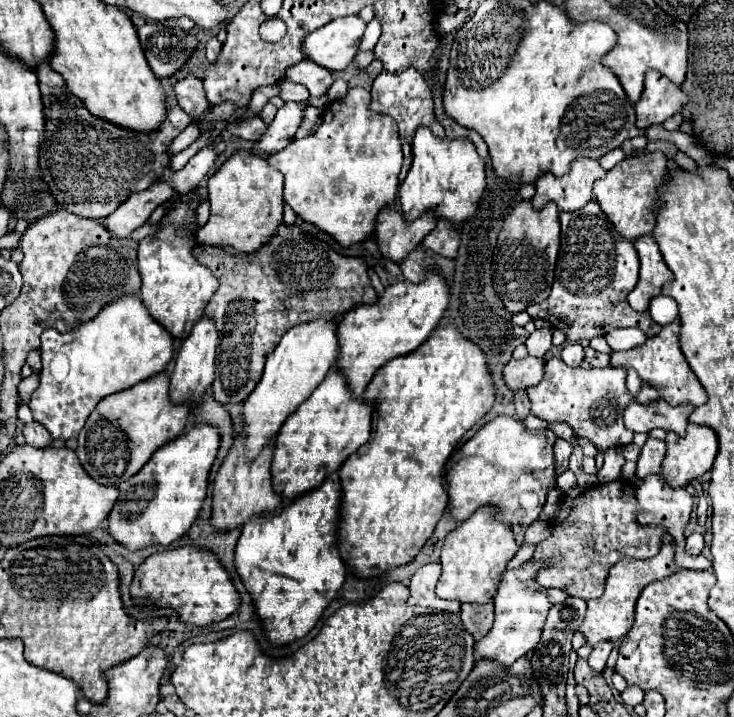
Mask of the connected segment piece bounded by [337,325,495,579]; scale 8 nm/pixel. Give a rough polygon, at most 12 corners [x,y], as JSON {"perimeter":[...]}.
{"perimeter":[[453,325],[377,371],[373,437],[339,469],[339,551],[407,565],[449,499],[443,467],[491,409]]}

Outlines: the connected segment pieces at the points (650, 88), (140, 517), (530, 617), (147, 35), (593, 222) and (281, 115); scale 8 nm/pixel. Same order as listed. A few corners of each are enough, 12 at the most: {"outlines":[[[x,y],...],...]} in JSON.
{"outlines":[[[647,71],[635,103],[637,127],[667,121],[689,97],[659,71]],[[215,425],[163,445],[107,515],[135,551],[171,545],[197,519]],[[527,561],[503,575],[495,623],[475,657],[513,665],[535,649],[551,607]],[[145,23],[139,31],[149,67],[173,77],[199,47],[197,29]],[[595,201],[561,213],[561,251],[533,319],[569,343],[661,331],[627,293],[639,257]],[[293,101],[253,145],[267,155],[283,151],[295,137],[303,107]]]}

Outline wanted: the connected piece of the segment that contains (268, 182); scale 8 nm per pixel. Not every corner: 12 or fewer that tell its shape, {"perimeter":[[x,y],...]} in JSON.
{"perimeter":[[237,151],[209,177],[203,245],[255,253],[283,221],[283,173]]}

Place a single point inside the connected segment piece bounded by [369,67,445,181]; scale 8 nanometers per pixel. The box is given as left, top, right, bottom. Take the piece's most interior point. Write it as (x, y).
(406, 96)

